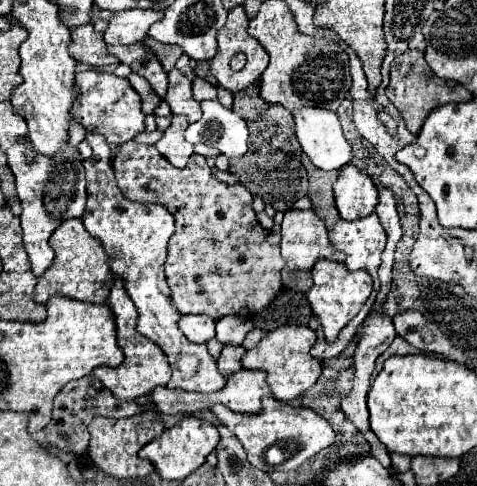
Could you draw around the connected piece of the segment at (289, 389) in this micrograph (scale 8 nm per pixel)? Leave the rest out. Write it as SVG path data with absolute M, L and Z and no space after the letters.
M283 325L271 333L267 333L257 347L253 347L245 353L243 367L267 371L267 383L271 387L273 397L279 401L291 401L295 397L301 397L307 389L311 389L321 375L321 361L317 361L309 353L313 343L315 343L313 329L299 327L299 325Z

